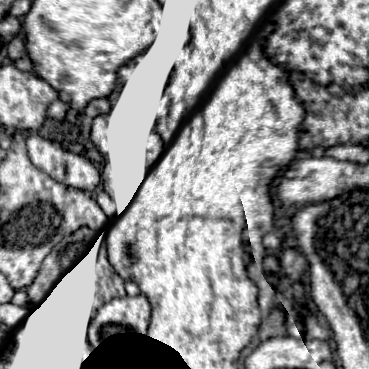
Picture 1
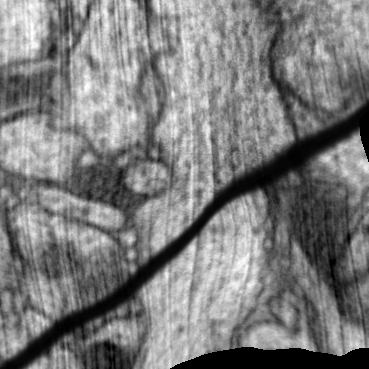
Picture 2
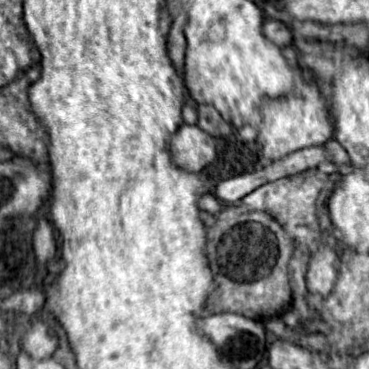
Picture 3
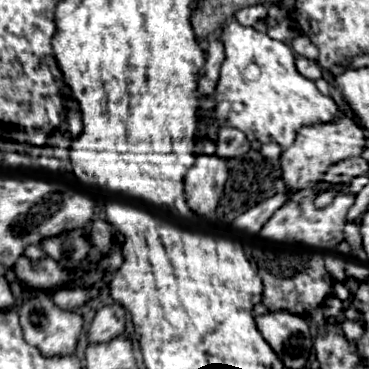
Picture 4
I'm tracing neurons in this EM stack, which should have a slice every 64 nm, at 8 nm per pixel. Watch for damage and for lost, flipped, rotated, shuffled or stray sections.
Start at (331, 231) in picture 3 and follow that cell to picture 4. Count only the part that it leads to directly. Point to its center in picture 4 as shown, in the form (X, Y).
(353, 236)

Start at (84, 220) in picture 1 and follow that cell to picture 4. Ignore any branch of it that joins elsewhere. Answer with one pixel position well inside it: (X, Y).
(320, 229)

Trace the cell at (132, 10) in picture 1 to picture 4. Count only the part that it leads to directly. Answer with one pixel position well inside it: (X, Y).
(269, 109)

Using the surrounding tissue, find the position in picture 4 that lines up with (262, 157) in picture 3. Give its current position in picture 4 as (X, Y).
(287, 173)

